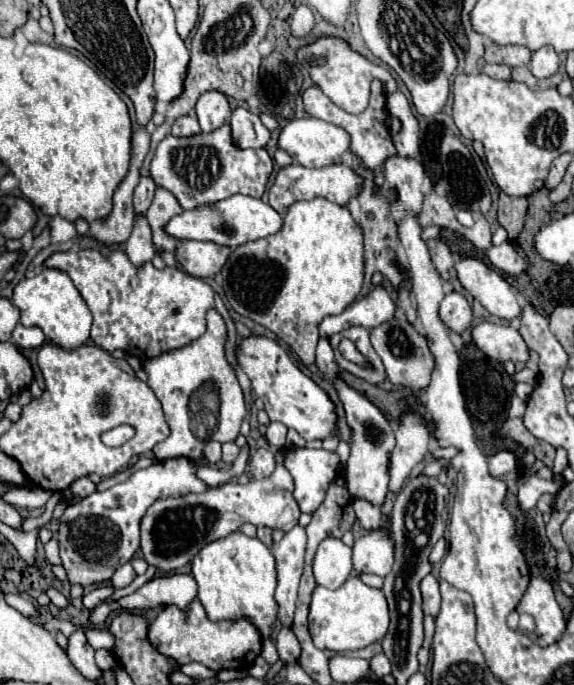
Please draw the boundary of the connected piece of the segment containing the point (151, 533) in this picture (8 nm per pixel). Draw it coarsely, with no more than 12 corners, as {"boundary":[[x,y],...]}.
{"boundary":[[293,479],[223,483],[155,501],[149,565],[173,571],[243,523],[289,531]]}

